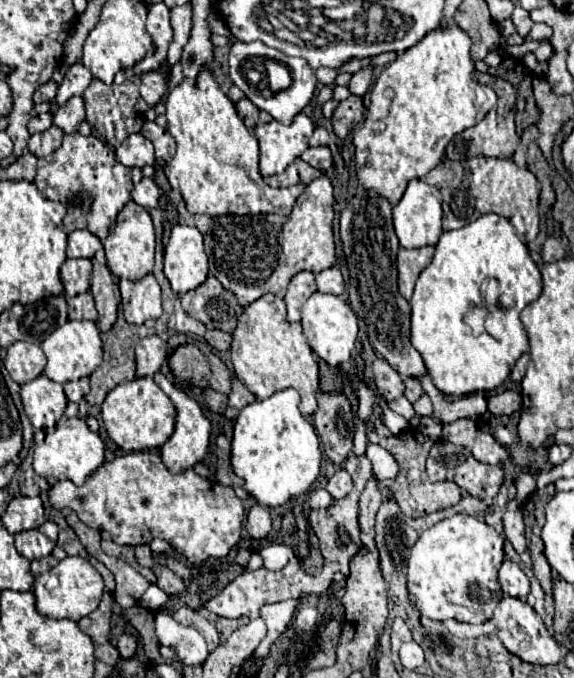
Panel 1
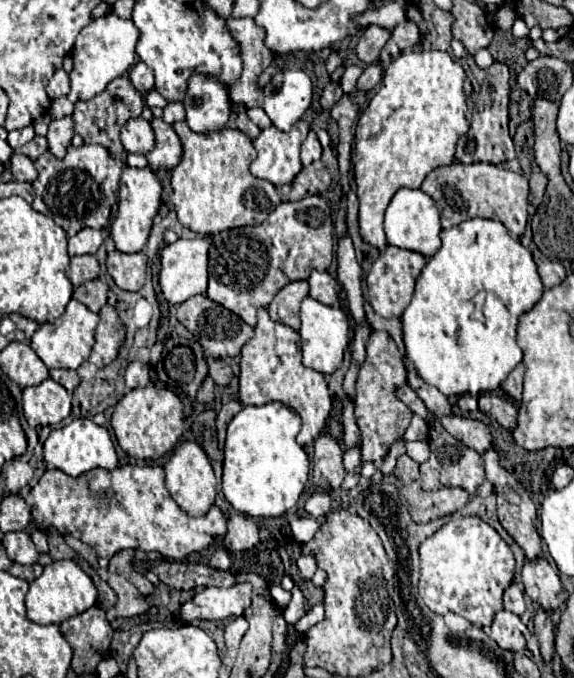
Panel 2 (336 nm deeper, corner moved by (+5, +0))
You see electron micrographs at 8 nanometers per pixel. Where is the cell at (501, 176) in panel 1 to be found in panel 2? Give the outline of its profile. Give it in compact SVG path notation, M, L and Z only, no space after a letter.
M452 163L452 165L438 167L432 173L428 173L420 189L436 201L444 229L450 229L474 217L496 219L504 223L512 239L520 239L526 229L528 181L520 173L514 173L514 171L508 171L490 163L472 163L472 165Z

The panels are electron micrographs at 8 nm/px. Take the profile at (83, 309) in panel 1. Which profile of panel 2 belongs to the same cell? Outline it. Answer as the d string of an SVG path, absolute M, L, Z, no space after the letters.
M94 279L90 283L82 283L80 287L74 289L74 299L78 299L80 303L84 303L86 307L90 307L92 311L100 311L106 305L108 299L108 285L102 283L100 279Z

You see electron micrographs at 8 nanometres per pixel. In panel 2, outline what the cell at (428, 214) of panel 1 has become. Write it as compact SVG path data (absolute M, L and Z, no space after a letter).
M398 189L386 209L384 231L386 231L388 245L416 251L426 259L430 259L440 249L440 231L442 231L436 203L420 189Z

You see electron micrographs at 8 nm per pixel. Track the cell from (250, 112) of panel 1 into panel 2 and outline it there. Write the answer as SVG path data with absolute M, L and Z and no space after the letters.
M242 111L242 113L236 113L236 119L234 119L234 125L236 125L236 129L240 129L246 137L250 137L250 139L256 139L258 135L260 135L260 129L248 119L248 115Z

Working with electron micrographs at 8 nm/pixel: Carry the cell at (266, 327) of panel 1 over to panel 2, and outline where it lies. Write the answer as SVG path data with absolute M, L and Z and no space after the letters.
M258 309L256 335L242 347L240 353L240 403L242 405L266 405L270 401L280 401L294 409L302 417L302 429L298 433L298 443L310 445L326 429L326 419L332 409L332 395L328 391L326 379L314 369L302 365L302 353L298 347L298 331L276 323L270 319L266 309Z

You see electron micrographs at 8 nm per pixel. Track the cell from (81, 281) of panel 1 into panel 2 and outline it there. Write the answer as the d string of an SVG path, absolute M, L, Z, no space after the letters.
M80 255L80 257L70 259L68 277L70 277L74 287L96 279L98 273L100 273L100 263L98 263L98 259L94 255Z

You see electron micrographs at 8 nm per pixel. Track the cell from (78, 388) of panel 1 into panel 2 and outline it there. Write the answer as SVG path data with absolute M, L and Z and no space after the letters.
M52 369L50 375L52 375L58 383L62 383L70 393L72 393L72 391L76 389L76 385L80 383L76 371L72 371L72 369Z

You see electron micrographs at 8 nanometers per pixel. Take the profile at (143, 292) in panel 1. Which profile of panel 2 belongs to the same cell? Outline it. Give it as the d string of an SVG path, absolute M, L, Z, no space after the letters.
M116 249L108 251L106 267L120 289L126 291L142 289L146 275L146 255L142 251L138 253L122 253Z

